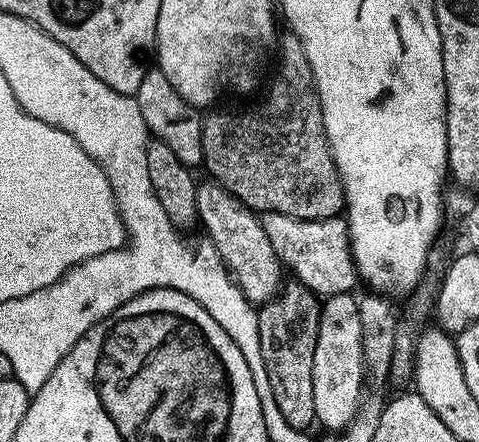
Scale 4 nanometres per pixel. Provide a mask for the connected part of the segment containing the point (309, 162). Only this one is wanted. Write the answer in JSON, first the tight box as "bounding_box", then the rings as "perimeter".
{"bounding_box":[202,33,345,221],"perimeter":[[[290,33],[280,34],[277,39],[278,55],[279,64],[275,67],[271,88],[256,107],[247,107],[244,111],[212,110],[207,113],[212,115],[202,116],[202,166],[207,167],[211,174],[208,176],[214,182],[236,195],[245,207],[250,207],[256,213],[285,213],[285,217],[297,217],[305,221],[342,216],[345,211],[343,182],[331,156],[331,148],[327,146],[325,121],[315,78],[299,38]]]}

